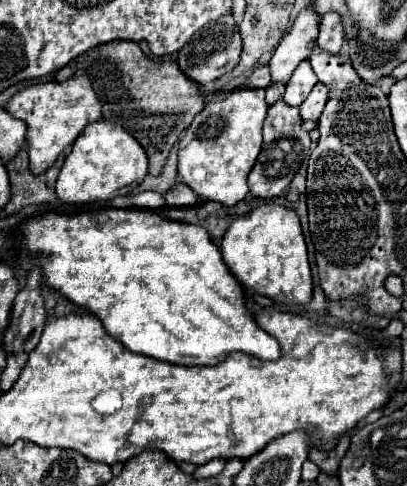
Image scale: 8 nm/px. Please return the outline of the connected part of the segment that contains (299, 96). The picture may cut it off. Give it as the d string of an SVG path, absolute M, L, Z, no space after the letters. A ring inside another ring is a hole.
M305 60L295 68L295 72L287 84L287 90L283 94L283 100L289 106L301 106L315 84L317 84L317 76L315 76L311 64Z

